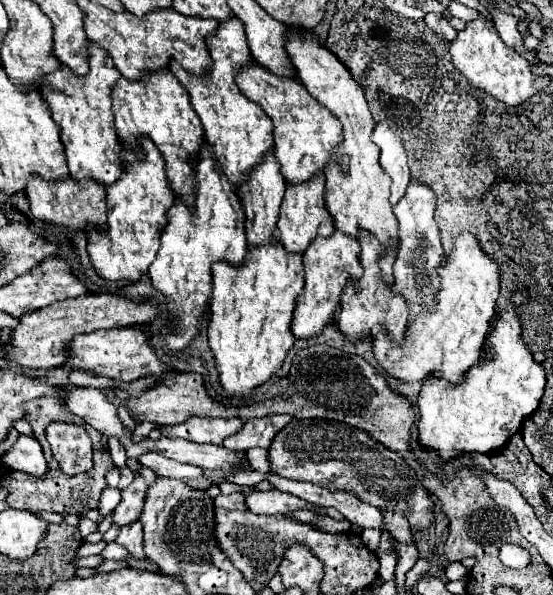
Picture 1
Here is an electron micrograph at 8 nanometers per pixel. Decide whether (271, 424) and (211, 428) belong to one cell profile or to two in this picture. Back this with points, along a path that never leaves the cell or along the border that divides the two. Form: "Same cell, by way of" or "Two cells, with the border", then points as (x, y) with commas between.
Two cells, with the border (223, 446), (224, 440), (227, 440), (227, 437), (235, 436), (237, 433), (239, 433), (241, 429), (243, 429), (244, 422)

